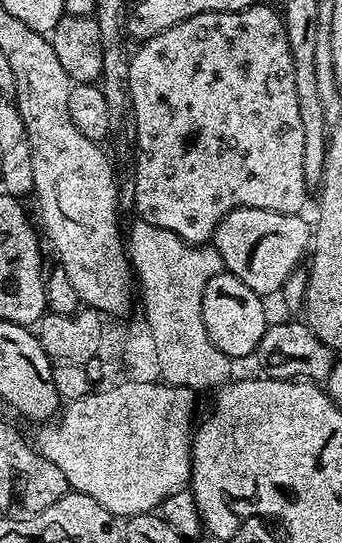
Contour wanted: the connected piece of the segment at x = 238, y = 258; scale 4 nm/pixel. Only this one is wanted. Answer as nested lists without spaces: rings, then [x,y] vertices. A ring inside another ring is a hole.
[[[238,208],[229,214],[225,214],[225,218],[221,218],[221,222],[217,226],[213,237],[213,247],[221,254],[223,259],[223,267],[226,271],[232,272],[237,278],[241,278],[241,282],[245,282],[245,286],[249,286],[249,290],[253,290],[259,296],[270,298],[271,295],[282,293],[283,284],[289,278],[289,274],[293,274],[300,267],[299,264],[304,263],[305,257],[309,252],[309,245],[313,240],[313,232],[303,221],[302,215],[293,212],[274,212],[273,210],[261,210],[260,208]]]

